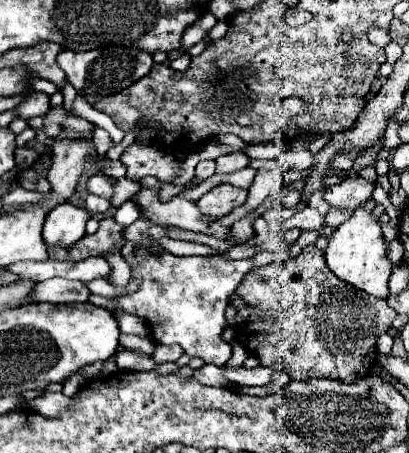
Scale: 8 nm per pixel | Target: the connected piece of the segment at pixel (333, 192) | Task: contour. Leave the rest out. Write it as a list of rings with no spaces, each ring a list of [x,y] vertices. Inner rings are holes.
[[[345,178],[343,182],[327,188],[325,200],[333,208],[359,208],[363,206],[375,190],[375,184],[367,182],[365,178]]]

